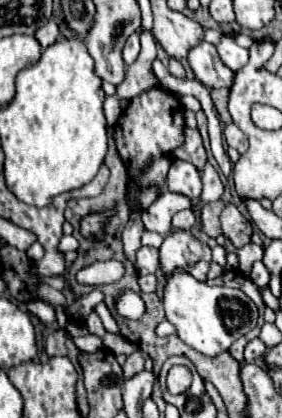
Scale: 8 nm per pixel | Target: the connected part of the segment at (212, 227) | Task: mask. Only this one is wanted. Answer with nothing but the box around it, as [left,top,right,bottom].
[201,196,229,238]

